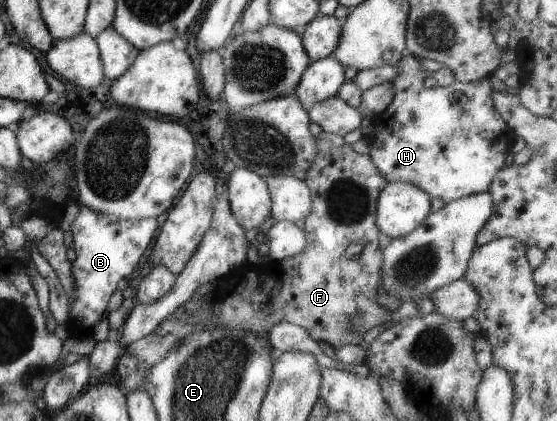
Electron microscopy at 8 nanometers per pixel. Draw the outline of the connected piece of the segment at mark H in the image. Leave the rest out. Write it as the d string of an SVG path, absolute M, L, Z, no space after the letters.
M405 53L401 59L396 62L396 65L398 65L398 69L396 69L396 71L398 71L398 75L396 76L396 84L394 84L394 88L396 88L396 90L392 102L388 105L388 107L386 107L386 109L384 109L384 112L373 117L372 133L369 137L366 137L368 156L372 159L374 167L380 171L380 175L384 177L384 180L387 183L396 181L412 183L412 185L416 185L417 187L420 187L420 189L424 189L424 192L428 193L430 198L438 197L445 203L470 194L484 193L488 191L488 185L492 183L492 179L496 177L496 173L498 173L504 165L505 157L510 151L510 144L512 142L511 130L508 129L506 123L502 120L502 117L500 117L500 115L496 112L496 109L494 109L494 99L492 99L492 97L494 97L494 95L492 95L494 90L490 87L488 80L483 78L482 80L470 83L453 82L451 85L448 85L448 87L436 86L431 89L424 89L422 87L423 81L429 76L429 73L426 69L422 69L420 63L418 63L418 58L414 58L412 55Z

